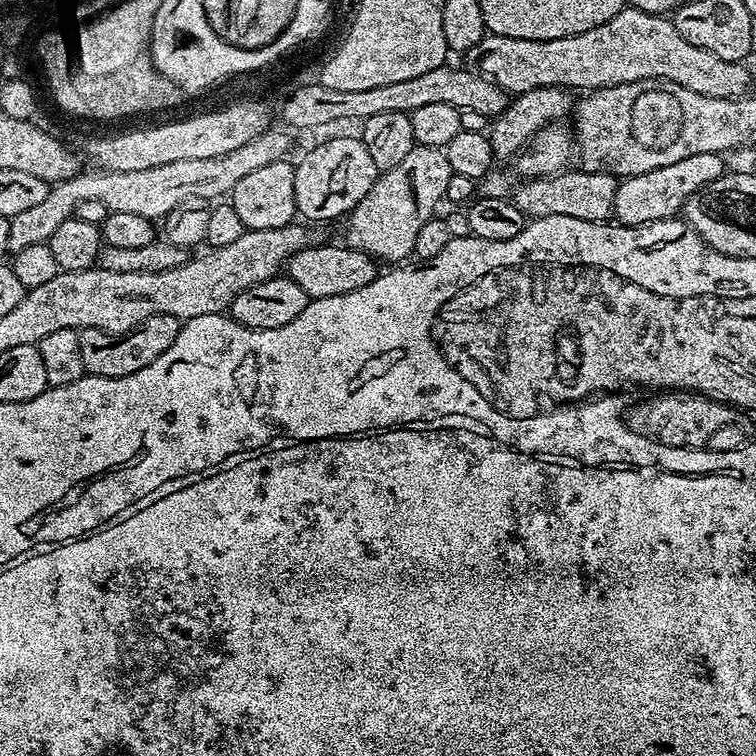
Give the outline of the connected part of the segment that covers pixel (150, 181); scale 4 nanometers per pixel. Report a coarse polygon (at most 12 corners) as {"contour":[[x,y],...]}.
{"contour":[[240,156],[147,170],[87,170],[9,219],[11,253],[47,243],[78,204],[163,218],[219,199],[216,168]]}

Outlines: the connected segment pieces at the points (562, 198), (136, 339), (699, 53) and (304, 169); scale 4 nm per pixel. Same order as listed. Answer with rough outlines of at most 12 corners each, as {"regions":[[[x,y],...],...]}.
{"regions":[[[565,170],[510,199],[528,218],[612,216],[617,177]],[[151,316],[112,336],[79,329],[90,376],[129,376],[166,354],[181,320]],[[631,6],[594,30],[486,34],[466,56],[509,94],[669,80],[734,100],[743,63]],[[359,135],[295,165],[305,221],[347,217],[378,175]]]}

